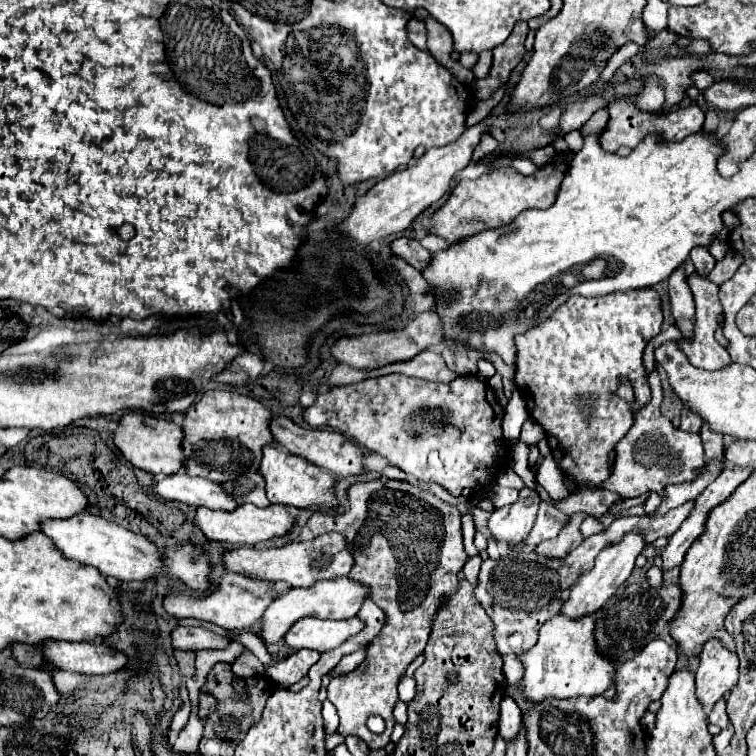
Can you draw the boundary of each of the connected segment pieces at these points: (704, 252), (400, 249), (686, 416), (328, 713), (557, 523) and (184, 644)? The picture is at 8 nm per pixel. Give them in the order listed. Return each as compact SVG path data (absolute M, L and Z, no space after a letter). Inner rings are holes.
M693 248L693 254L691 254L691 262L695 264L695 272L697 272L697 276L701 276L701 278L707 278L709 276L709 272L713 270L713 266L715 266L715 260L713 260L713 256L709 254L709 250L707 248Z
M399 238L399 240L391 242L391 250L395 256L403 258L419 272L423 272L427 268L427 264L431 264L431 258L433 258L433 254L429 250L425 250L417 240L411 240L411 238Z
M683 408L683 410L681 410L681 426L679 426L681 430L699 434L701 426L703 426L703 420L701 420L701 416L697 416L695 412L689 412L689 408Z
M329 700L323 702L323 720L325 720L325 734L333 734L339 726L339 716Z
M545 500L539 502L539 516L537 516L537 522L531 530L531 536L527 538L527 546L529 548L535 548L539 542L543 540L549 540L549 538L555 538L561 528L565 528L565 524L569 522L569 516L559 512L555 506L547 504Z
M179 626L171 634L175 650L223 650L231 644L231 638L219 636L205 628L183 628Z

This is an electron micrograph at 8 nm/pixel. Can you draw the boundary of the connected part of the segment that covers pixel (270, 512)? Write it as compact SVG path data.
M243 504L243 506L239 506L235 512L197 508L195 524L201 528L201 532L203 532L209 540L229 542L229 544L235 544L235 546L243 546L243 544L249 544L249 546L251 546L251 544L257 544L257 542L263 542L263 540L287 536L287 534L293 530L295 516L289 514L285 506L277 506L277 504L271 504L271 506L267 506L267 508L257 508L257 506L253 506L253 504Z

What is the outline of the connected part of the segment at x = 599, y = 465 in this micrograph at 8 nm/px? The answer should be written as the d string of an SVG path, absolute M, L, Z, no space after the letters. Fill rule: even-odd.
M647 288L639 292L615 292L597 298L571 296L549 320L537 324L525 334L515 336L515 384L527 404L531 418L543 428L555 462L577 488L601 488L613 470L615 444L633 426L635 414L651 400L647 370L643 366L643 350L649 340L661 332L661 322L663 314L659 294L657 290ZM621 376L629 376L635 386L633 404L615 396ZM583 404L593 404L595 408L587 412L583 410Z

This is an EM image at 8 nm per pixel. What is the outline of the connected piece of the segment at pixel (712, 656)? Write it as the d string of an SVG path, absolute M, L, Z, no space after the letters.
M709 640L701 652L701 664L695 672L695 694L703 708L711 708L737 684L739 660L735 652L721 646L719 640Z

